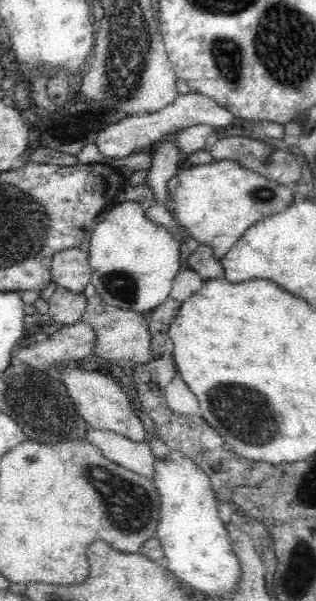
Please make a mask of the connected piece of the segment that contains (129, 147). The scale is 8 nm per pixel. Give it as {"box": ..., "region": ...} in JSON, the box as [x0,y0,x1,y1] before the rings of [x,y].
{"box":[93,91,234,159],"region":[[[189,91],[187,94],[177,95],[173,103],[154,114],[127,116],[117,123],[107,125],[101,133],[97,133],[97,139],[93,143],[97,145],[103,157],[123,159],[161,137],[168,137],[175,131],[203,124],[213,126],[214,128],[225,127],[230,125],[233,119],[234,115],[229,110],[221,107],[210,97]]]}

